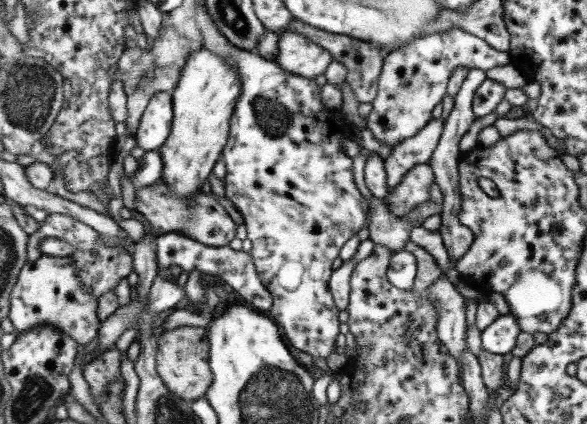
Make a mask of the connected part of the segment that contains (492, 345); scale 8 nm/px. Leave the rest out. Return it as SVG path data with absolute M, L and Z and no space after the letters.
M500 314L496 319L487 325L482 332L483 348L488 353L498 354L510 353L510 349L516 343L516 335L518 335L518 321L515 316L508 314Z

